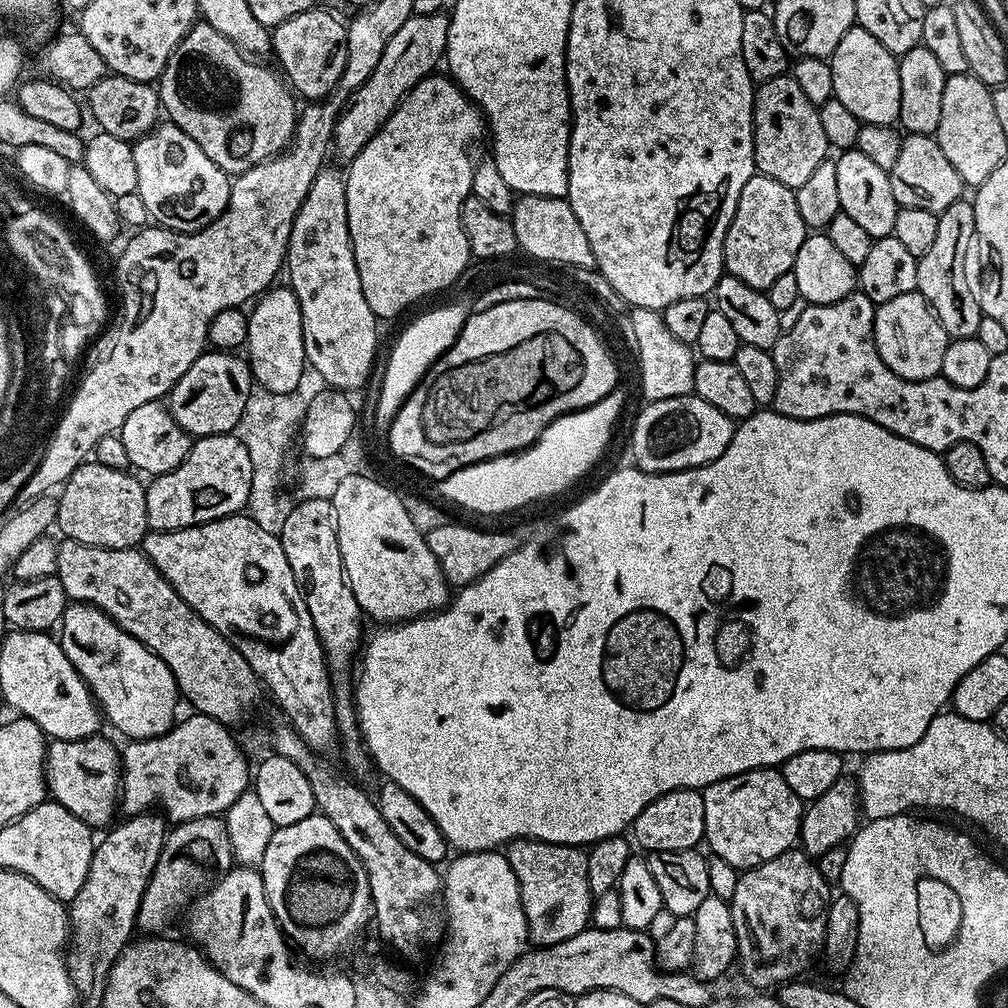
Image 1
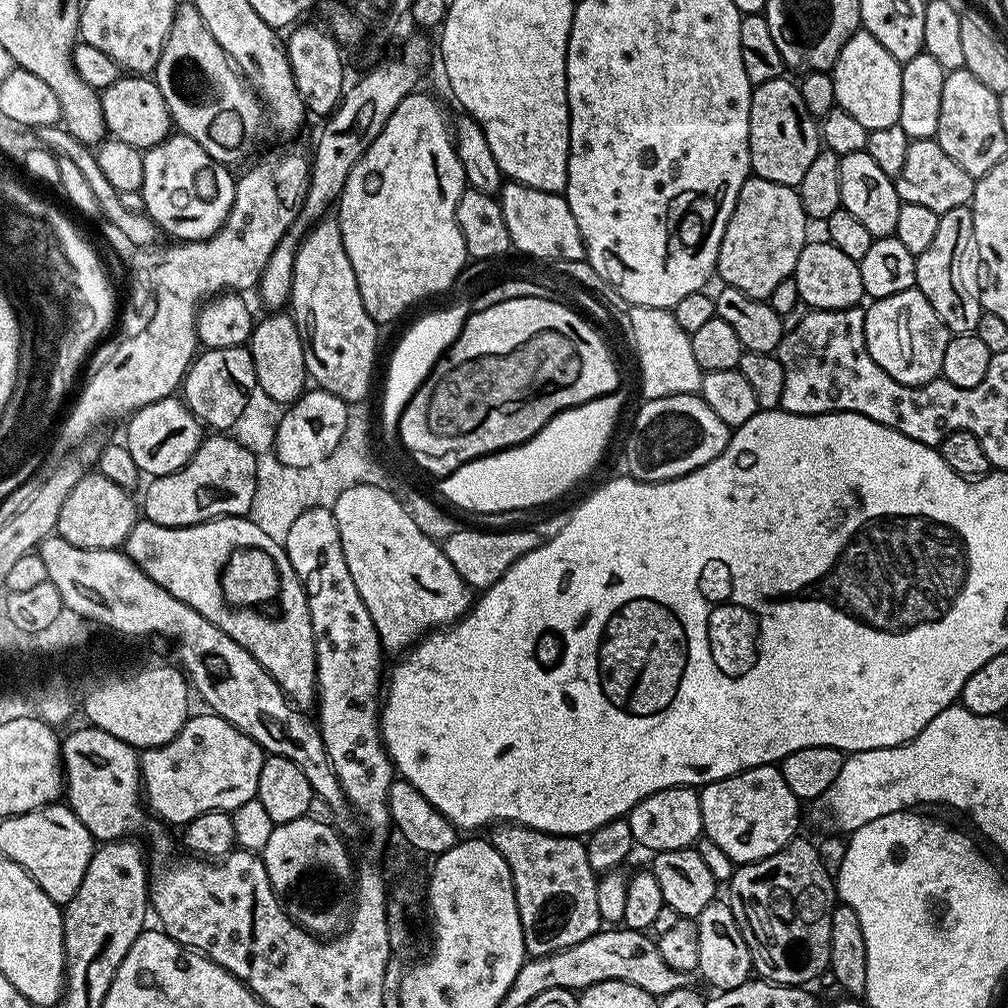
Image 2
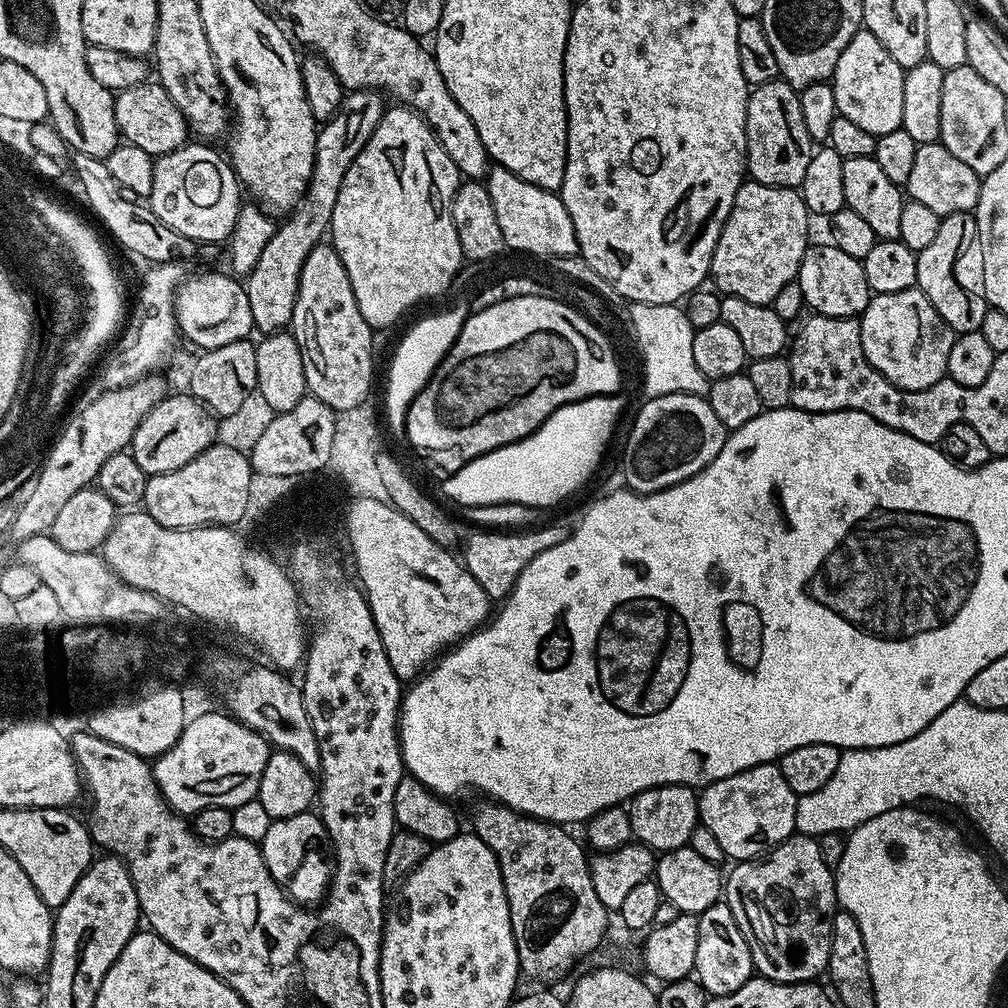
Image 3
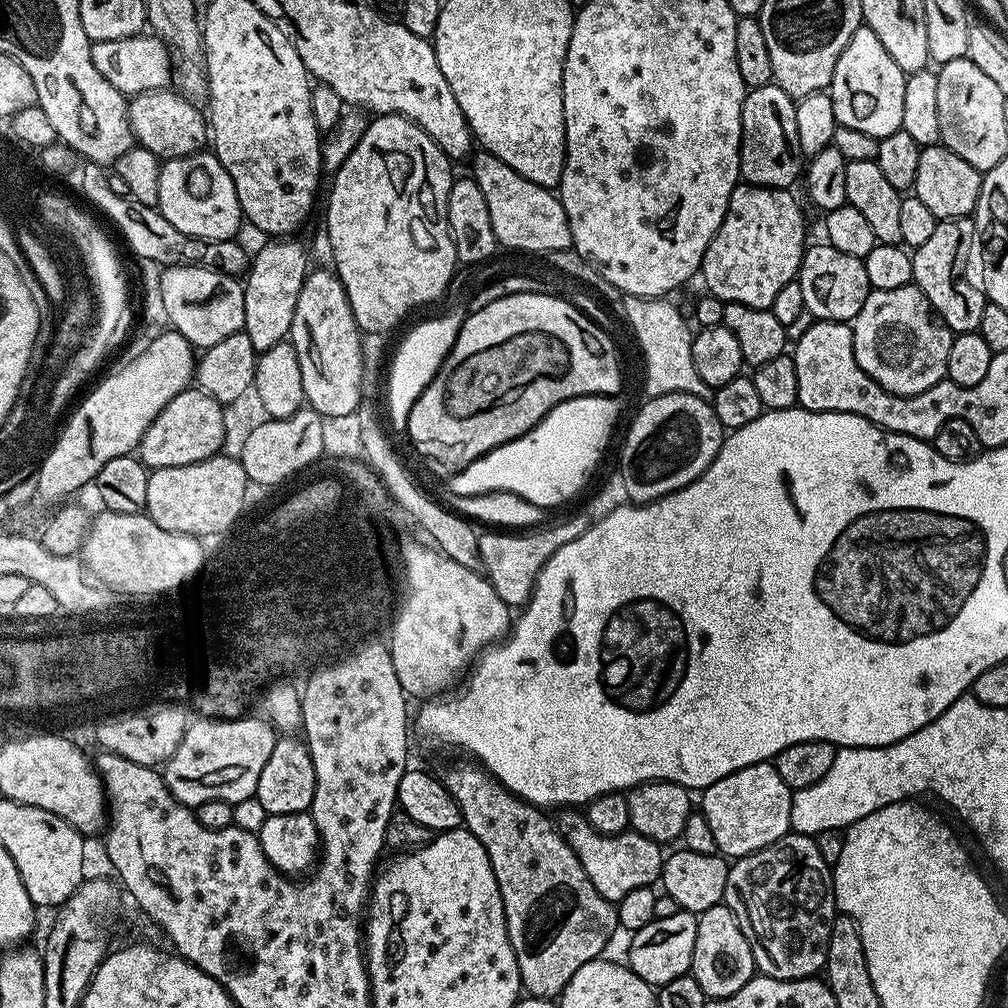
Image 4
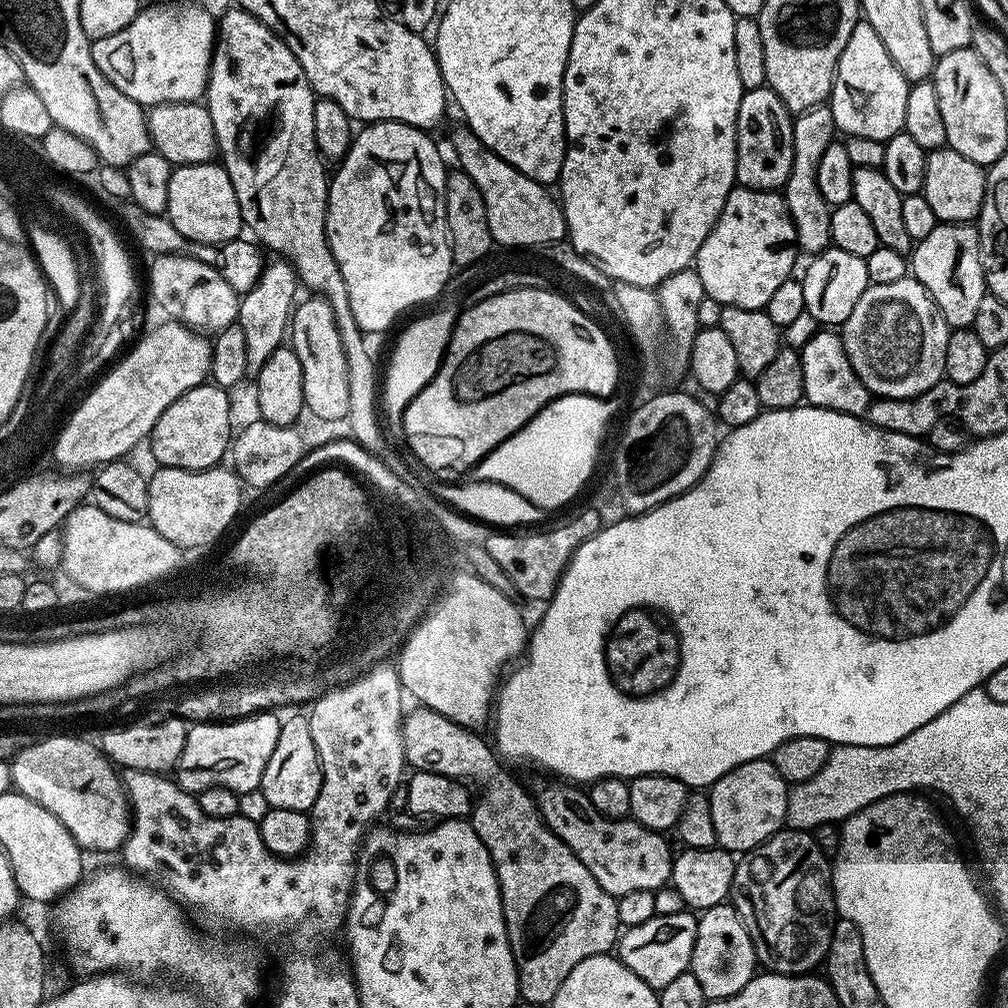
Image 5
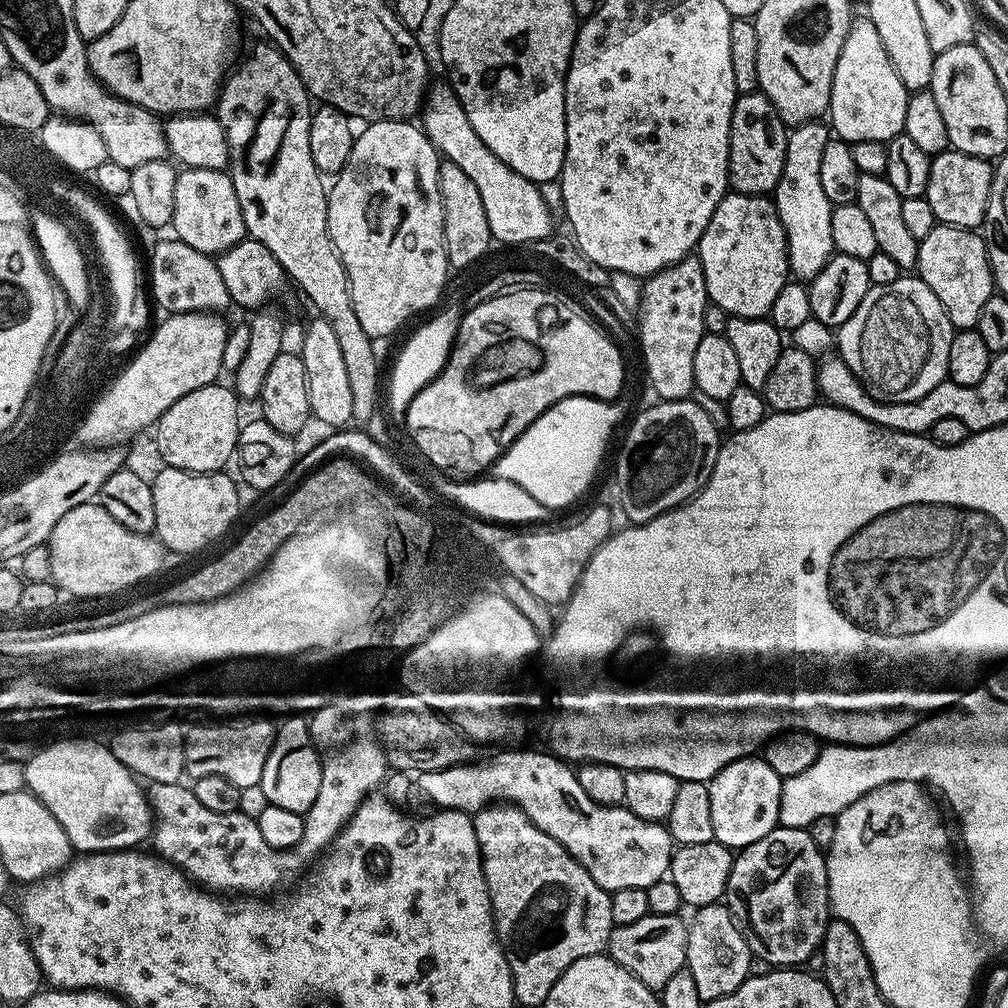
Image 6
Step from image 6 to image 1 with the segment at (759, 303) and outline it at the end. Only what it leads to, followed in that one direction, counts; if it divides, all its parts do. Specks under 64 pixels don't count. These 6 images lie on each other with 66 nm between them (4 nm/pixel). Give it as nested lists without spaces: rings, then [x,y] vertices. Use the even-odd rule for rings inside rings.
[[[752,176],[742,186],[736,213],[726,230],[724,272],[746,282],[746,286],[767,290],[780,275],[791,272],[805,235],[795,191],[769,176]]]

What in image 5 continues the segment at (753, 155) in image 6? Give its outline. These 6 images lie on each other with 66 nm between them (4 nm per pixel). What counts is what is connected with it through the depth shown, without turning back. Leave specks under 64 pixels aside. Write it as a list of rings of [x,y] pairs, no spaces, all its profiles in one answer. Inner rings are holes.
[[[750,88],[738,106],[736,119],[736,184],[774,192],[783,189],[794,166],[793,113],[773,88]]]

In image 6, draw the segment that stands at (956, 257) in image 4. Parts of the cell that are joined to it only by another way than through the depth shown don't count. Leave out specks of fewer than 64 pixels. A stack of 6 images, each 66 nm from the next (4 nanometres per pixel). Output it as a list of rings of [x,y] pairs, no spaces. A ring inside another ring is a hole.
[[[937,222],[934,230],[919,240],[918,262],[916,268],[921,280],[934,290],[938,302],[946,310],[953,329],[972,330],[982,314],[982,306],[994,294],[992,267],[988,264],[988,251],[983,235],[971,228],[959,228]]]

